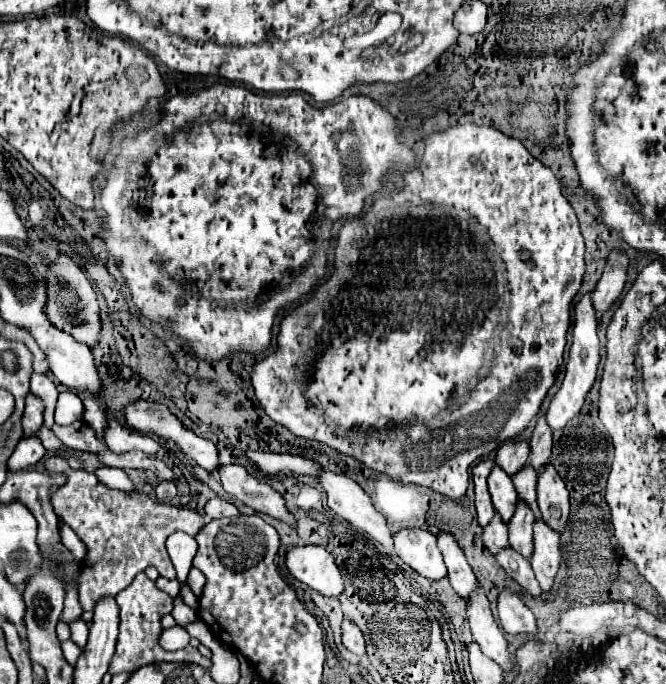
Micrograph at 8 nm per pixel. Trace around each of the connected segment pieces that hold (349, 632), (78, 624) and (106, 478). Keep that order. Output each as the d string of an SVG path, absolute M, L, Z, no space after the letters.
M343 619L341 629L343 629L343 645L345 645L345 649L349 649L355 655L363 655L365 653L365 639L363 639L361 629L349 619Z
M75 619L69 623L69 629L71 629L71 639L83 649L85 647L85 641L87 641L87 623L81 621L81 619Z
M101 467L97 469L95 473L99 477L99 481L107 483L109 487L115 487L115 489L121 489L121 491L133 491L133 483L129 481L129 477L121 471L121 469L115 469L115 467Z

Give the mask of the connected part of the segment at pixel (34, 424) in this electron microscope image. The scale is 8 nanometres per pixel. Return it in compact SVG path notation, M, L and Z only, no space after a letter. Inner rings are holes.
M29 392L25 399L25 409L22 417L22 427L25 435L35 435L35 431L39 431L39 427L41 427L41 421L43 421L41 400Z

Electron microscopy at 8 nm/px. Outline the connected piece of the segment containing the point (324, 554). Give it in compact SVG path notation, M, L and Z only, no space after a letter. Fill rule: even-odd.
M295 545L287 551L289 573L321 595L337 597L343 591L341 573L333 555L321 545Z

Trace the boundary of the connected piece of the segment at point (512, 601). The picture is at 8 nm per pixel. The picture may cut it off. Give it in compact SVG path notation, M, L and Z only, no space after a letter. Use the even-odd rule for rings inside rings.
M503 587L497 599L497 611L499 611L499 619L501 619L501 627L511 633L535 633L535 615L533 611L525 605L525 601L511 591L509 587Z

